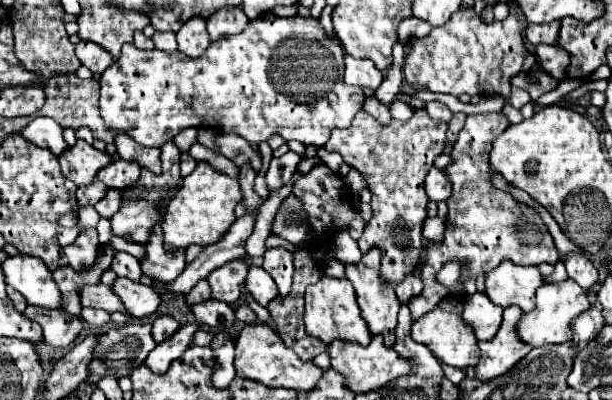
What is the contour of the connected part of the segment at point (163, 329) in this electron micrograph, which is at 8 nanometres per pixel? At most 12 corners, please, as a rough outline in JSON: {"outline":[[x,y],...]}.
{"outline":[[167,314],[153,322],[155,342],[167,340],[179,322]]}

